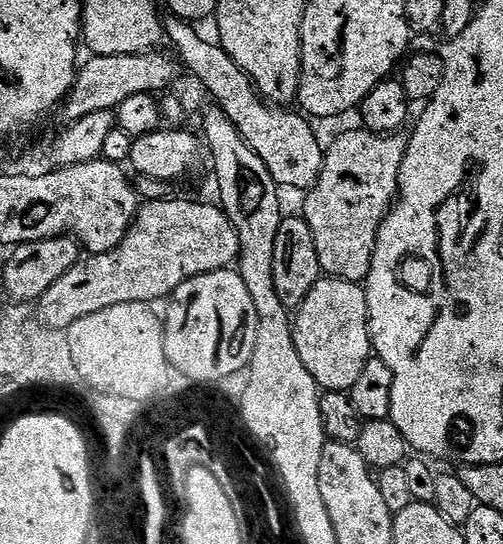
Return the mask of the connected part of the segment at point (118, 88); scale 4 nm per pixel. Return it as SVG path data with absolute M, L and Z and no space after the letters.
M154 49L144 55L93 55L86 63L84 60L80 64L73 88L59 108L59 115L70 125L99 110L116 112L117 107L123 105L127 97L135 97L135 93L156 96L168 92L177 75L177 67L179 71L179 63L172 54L160 55L159 52L160 50Z

